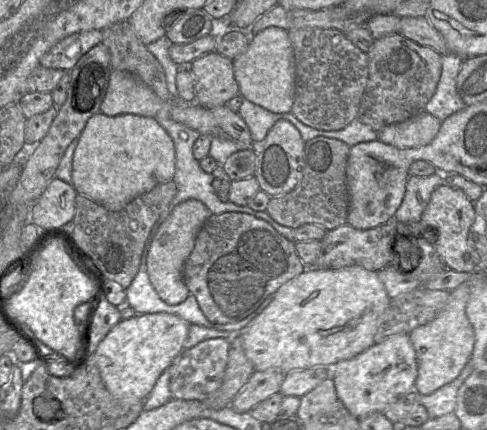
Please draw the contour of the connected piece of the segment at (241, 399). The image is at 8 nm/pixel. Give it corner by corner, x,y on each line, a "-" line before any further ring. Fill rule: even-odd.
278,370
254,371
244,388
233,399
230,407
238,413
249,412
280,391
285,375

